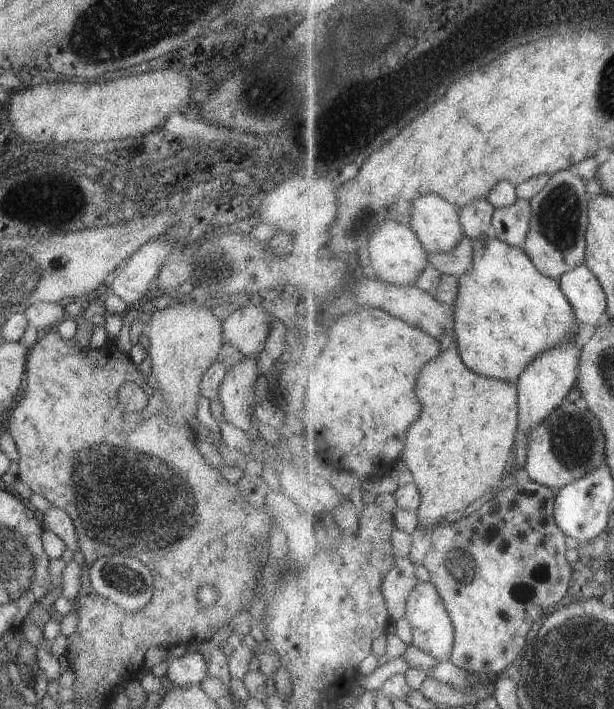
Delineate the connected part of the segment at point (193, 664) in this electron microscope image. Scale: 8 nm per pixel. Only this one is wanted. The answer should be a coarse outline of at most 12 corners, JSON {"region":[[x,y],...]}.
{"region":[[199,652],[169,659],[164,678],[175,687],[199,685],[206,676]]}

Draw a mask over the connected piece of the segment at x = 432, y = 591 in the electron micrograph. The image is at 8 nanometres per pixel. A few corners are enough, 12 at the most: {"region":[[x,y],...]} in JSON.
{"region":[[432,581],[414,584],[406,616],[412,643],[439,660],[456,630]]}

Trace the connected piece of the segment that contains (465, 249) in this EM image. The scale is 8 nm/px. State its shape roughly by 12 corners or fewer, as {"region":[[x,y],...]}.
{"region":[[465,236],[450,253],[428,252],[443,275],[461,278],[474,264],[475,245]]}

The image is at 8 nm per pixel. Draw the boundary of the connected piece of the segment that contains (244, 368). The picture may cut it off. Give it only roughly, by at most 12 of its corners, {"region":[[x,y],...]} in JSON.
{"region":[[255,356],[226,370],[218,388],[224,422],[250,431]]}

